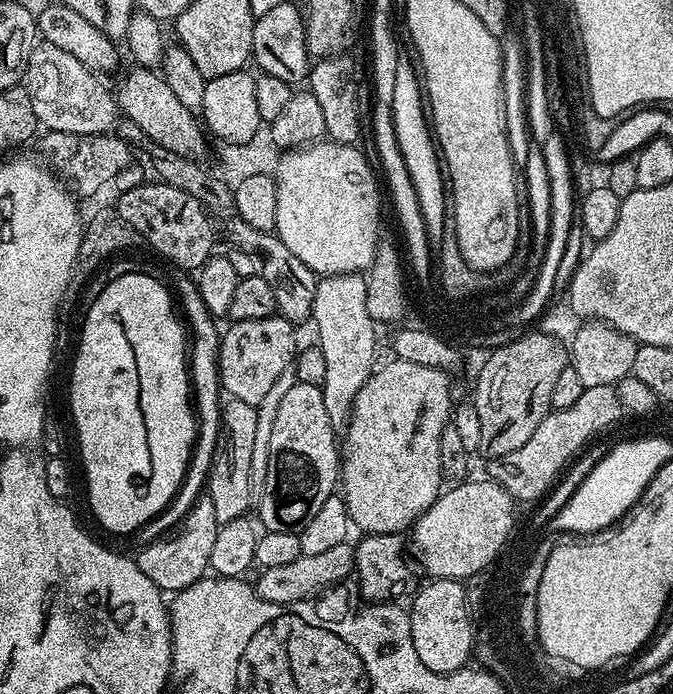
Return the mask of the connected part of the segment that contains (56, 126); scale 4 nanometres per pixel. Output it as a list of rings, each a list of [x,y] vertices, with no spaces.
[[[37,43],[30,54],[30,62],[24,71],[23,78],[23,83],[30,94],[30,102],[34,102],[34,114],[37,121],[49,132],[62,131],[74,135],[111,133],[118,123],[116,97],[102,81],[96,80],[96,76],[97,73],[82,62],[78,62],[74,54],[66,54],[66,50],[58,50],[58,46],[53,44]]]

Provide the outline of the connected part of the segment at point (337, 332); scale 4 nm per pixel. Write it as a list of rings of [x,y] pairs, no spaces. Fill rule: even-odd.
[[[347,272],[337,276],[322,276],[315,281],[312,294],[311,323],[316,323],[318,347],[326,357],[326,378],[323,382],[324,393],[322,403],[326,406],[326,415],[330,417],[332,428],[337,432],[348,427],[348,419],[354,406],[354,398],[358,398],[358,390],[362,390],[365,382],[371,378],[377,367],[376,360],[376,328],[377,321],[370,318],[370,310],[366,310],[366,279],[363,275]]]

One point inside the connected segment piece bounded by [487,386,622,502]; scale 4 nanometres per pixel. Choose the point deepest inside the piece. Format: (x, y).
(528, 473)

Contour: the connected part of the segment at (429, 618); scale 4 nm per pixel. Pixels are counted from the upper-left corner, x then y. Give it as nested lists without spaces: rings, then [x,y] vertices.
[[[432,578],[427,582],[429,584],[416,597],[411,597],[412,608],[407,609],[414,650],[418,650],[422,666],[435,672],[458,672],[469,663],[474,652],[474,623],[468,607],[467,590],[458,580]]]

